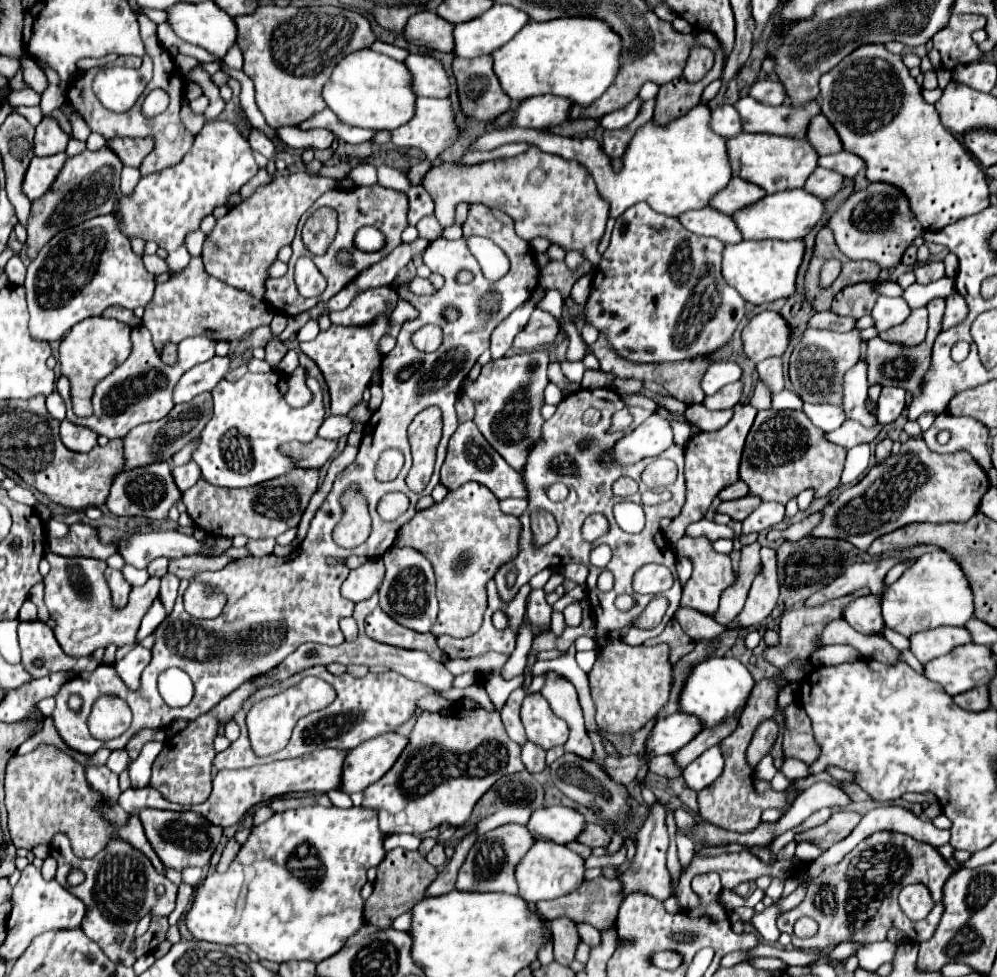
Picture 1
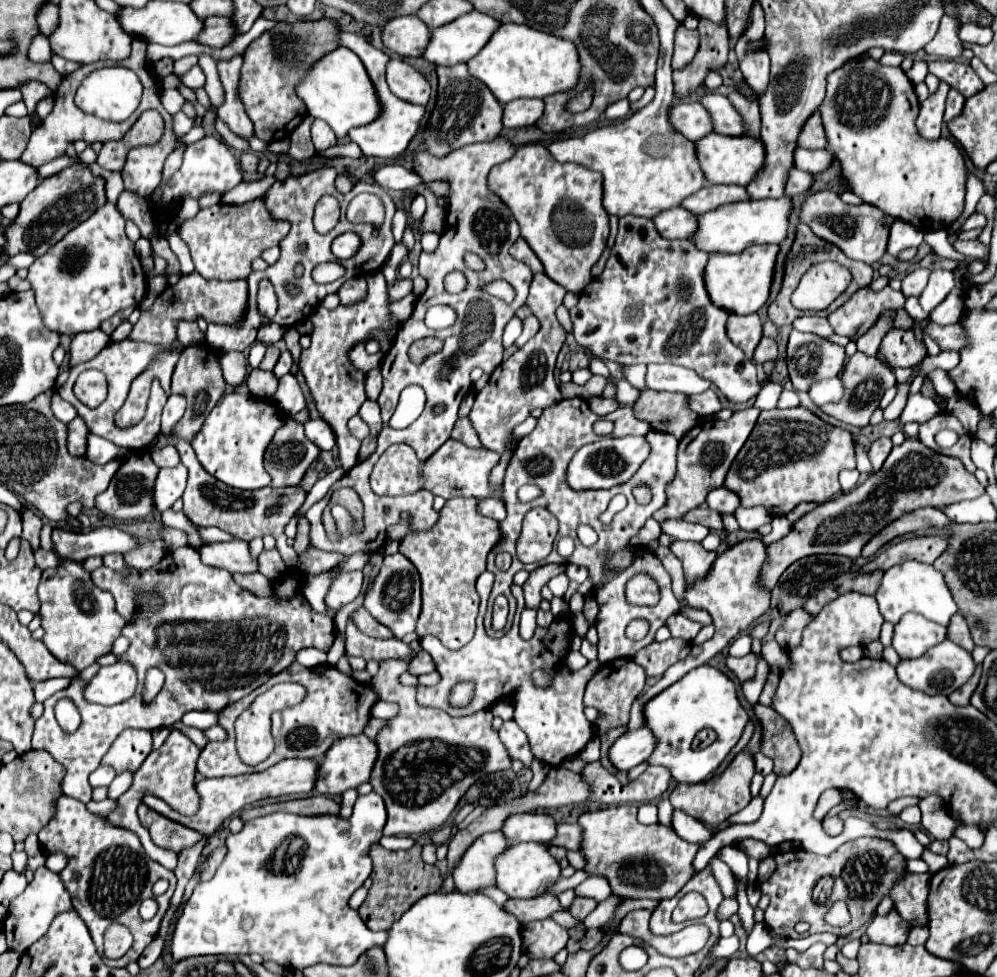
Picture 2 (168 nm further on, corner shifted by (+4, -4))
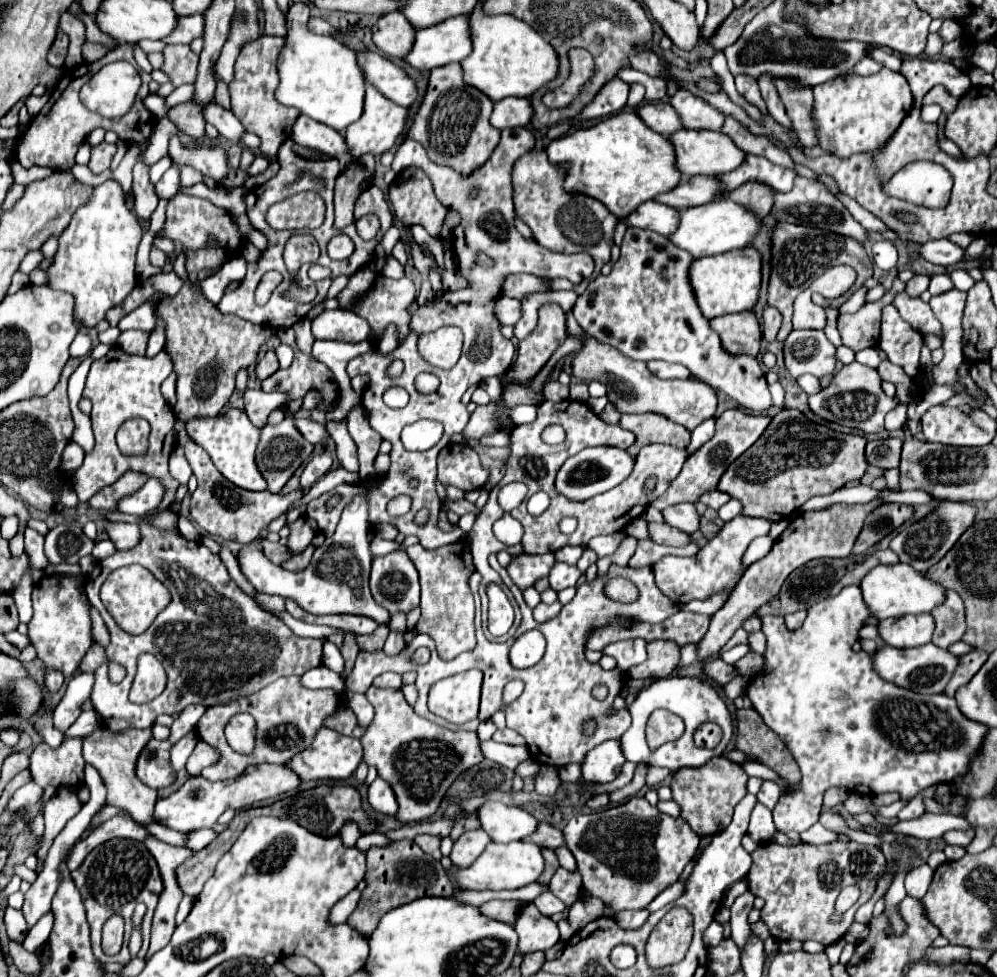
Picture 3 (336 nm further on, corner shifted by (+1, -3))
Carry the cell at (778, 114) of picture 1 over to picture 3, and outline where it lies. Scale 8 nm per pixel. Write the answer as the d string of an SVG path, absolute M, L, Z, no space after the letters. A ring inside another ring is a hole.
M677 92L669 98L669 104L677 110L681 124L685 128L703 128L703 130L719 130L725 118L717 114L717 110L711 110L711 106L705 106L699 98L693 98L691 94Z

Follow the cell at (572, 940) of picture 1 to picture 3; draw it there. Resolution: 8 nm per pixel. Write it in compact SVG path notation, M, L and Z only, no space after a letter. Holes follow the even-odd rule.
M533 902L521 906L513 928L519 936L519 952L535 952L547 950L559 942L559 928L557 924L543 916Z

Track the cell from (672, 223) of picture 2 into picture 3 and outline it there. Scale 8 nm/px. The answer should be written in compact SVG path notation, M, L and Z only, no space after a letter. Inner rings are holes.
M649 200L649 202L643 202L637 210L633 210L633 214L625 218L625 222L627 226L635 226L635 228L657 232L661 236L669 236L671 230L677 228L677 210L665 204L659 204L655 200Z

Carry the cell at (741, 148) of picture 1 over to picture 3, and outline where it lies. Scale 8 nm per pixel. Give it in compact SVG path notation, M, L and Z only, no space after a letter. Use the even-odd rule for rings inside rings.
M677 130L669 136L669 142L675 150L675 166L683 176L717 176L717 174L725 174L729 170L735 170L737 166L741 166L741 162L745 160L745 152L737 150L737 146L733 146L731 138L721 134L721 132L713 132L713 130Z

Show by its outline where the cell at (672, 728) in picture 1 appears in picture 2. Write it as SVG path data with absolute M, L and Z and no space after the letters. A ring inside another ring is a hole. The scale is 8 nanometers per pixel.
M642 727L618 737L616 743L610 747L608 757L614 763L614 767L618 767L620 771L630 771L642 761L648 761L656 745L658 741L654 739L654 733L648 727Z

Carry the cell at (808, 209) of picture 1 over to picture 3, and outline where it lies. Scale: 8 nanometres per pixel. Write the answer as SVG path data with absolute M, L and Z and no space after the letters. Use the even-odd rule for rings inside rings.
M723 198L723 200L713 200L707 204L683 210L679 214L677 230L667 238L677 248L689 252L693 258L703 258L703 256L715 256L715 254L723 254L723 252L747 246L753 240L753 236L759 232L759 224L761 220L753 212L745 210L743 206L737 206L729 198Z

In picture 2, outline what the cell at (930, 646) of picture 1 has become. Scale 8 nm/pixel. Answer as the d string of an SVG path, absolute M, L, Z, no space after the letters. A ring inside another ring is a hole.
M904 615L894 627L894 649L902 659L922 657L928 649L948 639L948 629L922 619L920 615Z

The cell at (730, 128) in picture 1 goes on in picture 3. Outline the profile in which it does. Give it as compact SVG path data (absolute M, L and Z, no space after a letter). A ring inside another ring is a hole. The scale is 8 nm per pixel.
M663 100L643 102L641 106L637 106L637 116L645 122L645 126L649 126L651 130L659 132L665 138L671 134L671 130L683 128L681 120L677 118L677 112Z

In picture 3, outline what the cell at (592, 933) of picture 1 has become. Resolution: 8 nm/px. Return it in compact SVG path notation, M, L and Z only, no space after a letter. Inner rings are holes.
M541 892L533 902L545 916L553 916L553 914L565 910L565 904L557 896L553 896L551 892Z

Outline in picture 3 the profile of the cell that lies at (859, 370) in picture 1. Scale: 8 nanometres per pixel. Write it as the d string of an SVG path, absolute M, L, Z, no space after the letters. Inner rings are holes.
M801 374L801 376L797 378L797 384L799 384L807 394L815 394L817 390L821 390L819 378L813 376L813 374Z

